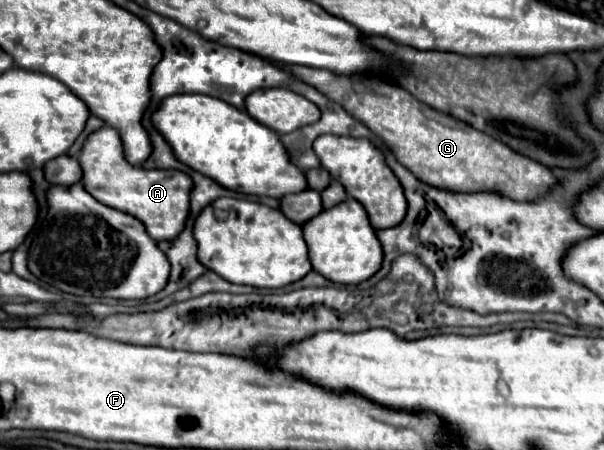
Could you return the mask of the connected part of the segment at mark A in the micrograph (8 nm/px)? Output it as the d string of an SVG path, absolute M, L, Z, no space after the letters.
M104 125L88 137L80 155L80 165L84 169L86 191L100 203L140 219L154 241L174 239L184 229L188 219L188 191L192 191L192 179L188 179L188 175L182 171L148 171L130 165L124 157L120 133L114 127Z

